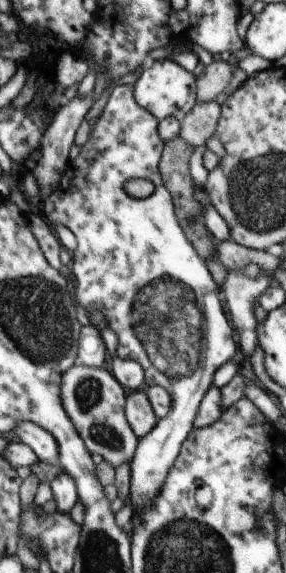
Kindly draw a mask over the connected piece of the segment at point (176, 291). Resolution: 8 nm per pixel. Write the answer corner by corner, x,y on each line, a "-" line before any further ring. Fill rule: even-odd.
134,84
116,86
108,102
90,130
88,140
80,148
80,154
66,162
58,188
44,200
44,220
54,226
66,226
76,236
76,250
70,252
72,274
76,284
76,302
82,304
88,316
92,312
102,312
110,322
108,328
118,336
116,356
122,360
138,362
148,386
162,386
172,396
172,408
166,418
158,420
158,426
152,428
140,446
136,456
130,460
130,502
134,512
148,510
152,502
162,492
162,484
174,466
174,460
180,456
186,436
194,430
194,420
198,408
212,386
214,372
232,360
236,344
232,342
232,328
226,322
222,312
218,292
220,286
212,280
210,270
198,258
192,244
186,240
176,214
172,196
158,174
158,158
162,158
162,142
156,132
156,116
142,108
134,98
-
130,178
150,180
154,192
144,198
132,198
124,192
122,184

